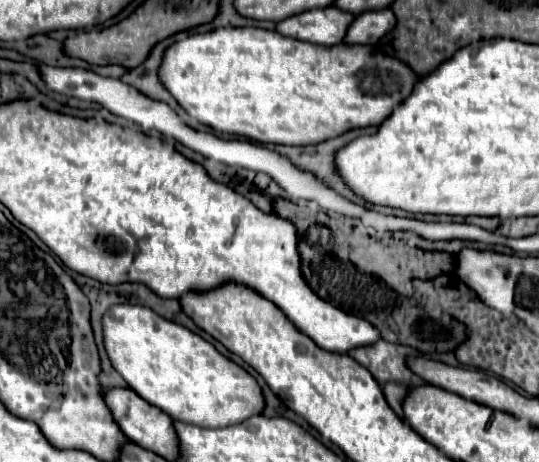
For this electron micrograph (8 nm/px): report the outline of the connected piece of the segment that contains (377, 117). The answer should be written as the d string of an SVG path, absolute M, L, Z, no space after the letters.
M216 28L216 30L206 32L206 34L190 34L186 38L180 38L164 50L162 62L158 66L158 78L164 84L164 88L174 96L178 106L182 110L186 110L200 124L206 124L206 126L214 128L216 132L222 132L222 134L246 136L246 138L250 138L254 142L262 142L262 144L290 144L290 146L318 144L322 140L340 136L342 132L346 132L350 128L378 126L378 122L382 122L382 118L386 118L386 114L390 114L390 110L394 108L394 102L400 102L402 98L406 98L406 94L410 94L410 90L414 88L414 82L418 80L418 76L406 64L398 62L396 58L384 56L382 52L374 50L372 46L336 44L336 46L330 46L330 48L326 46L324 48L324 46L314 46L314 44L308 44L308 42L298 42L294 38L286 38L278 32L262 30L262 28Z

